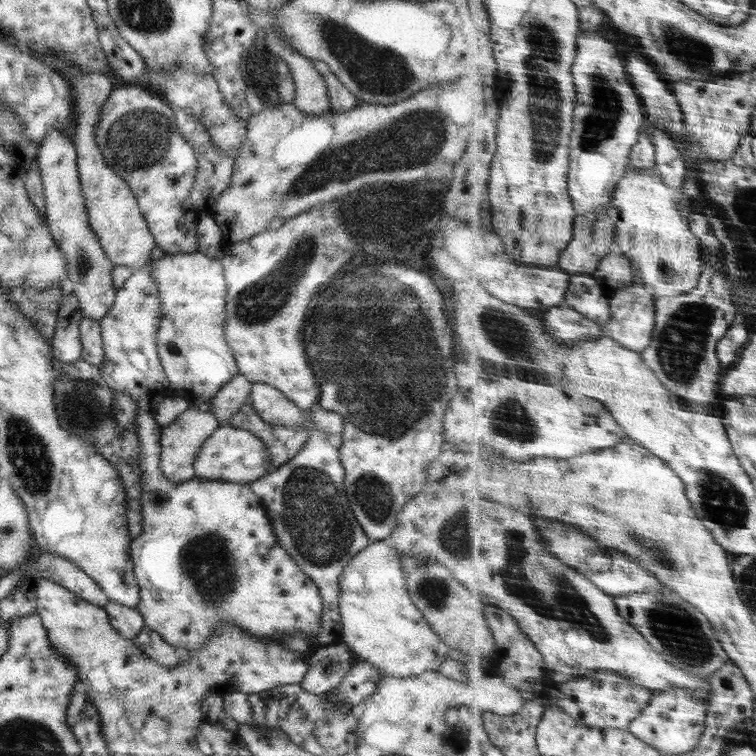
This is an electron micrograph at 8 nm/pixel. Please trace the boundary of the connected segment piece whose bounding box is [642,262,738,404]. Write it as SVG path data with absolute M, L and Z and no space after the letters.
M704 264L704 272L700 278L698 288L682 294L682 296L658 296L657 303L657 324L655 338L652 345L642 353L642 357L650 365L660 381L667 386L668 390L684 396L692 402L700 404L714 404L720 398L720 382L724 379L724 366L719 358L719 345L723 338L726 338L728 331L738 324L736 318L737 308L735 300L730 291L730 282L724 272L716 272L714 268L708 268L710 264Z

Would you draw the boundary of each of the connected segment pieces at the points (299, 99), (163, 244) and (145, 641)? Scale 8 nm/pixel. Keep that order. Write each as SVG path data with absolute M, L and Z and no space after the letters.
M268 32L265 42L268 50L290 67L295 86L294 106L309 115L331 111L326 82L314 68L312 60L302 56L296 48L288 46L276 32Z
M130 84L116 88L102 106L96 138L100 154L104 155L106 164L118 176L124 177L134 193L138 207L148 221L156 249L171 255L196 252L198 250L196 224L199 210L195 208L190 195L192 185L195 184L197 160L194 149L184 141L176 126L172 106L166 105L164 99L146 85Z
M147 626L137 634L133 641L140 651L169 669L184 665L189 659L190 652L186 648L176 648L176 646L168 644L158 632L154 632Z

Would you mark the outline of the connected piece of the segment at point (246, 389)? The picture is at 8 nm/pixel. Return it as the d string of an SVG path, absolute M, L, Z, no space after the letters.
M235 377L209 400L213 406L211 413L220 425L230 424L232 416L249 400L251 387L252 383L246 378Z

